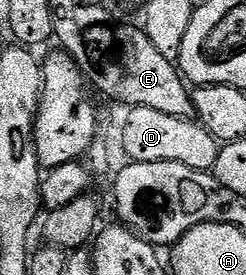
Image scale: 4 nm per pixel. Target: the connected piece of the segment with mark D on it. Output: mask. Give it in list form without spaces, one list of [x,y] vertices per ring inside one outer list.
[[[134,108],[127,113],[124,129],[120,132],[120,144],[128,155],[129,161],[142,162],[182,162],[190,166],[190,170],[212,172],[220,153],[221,141],[213,138],[195,119],[174,118],[170,114],[162,114],[159,110]]]

